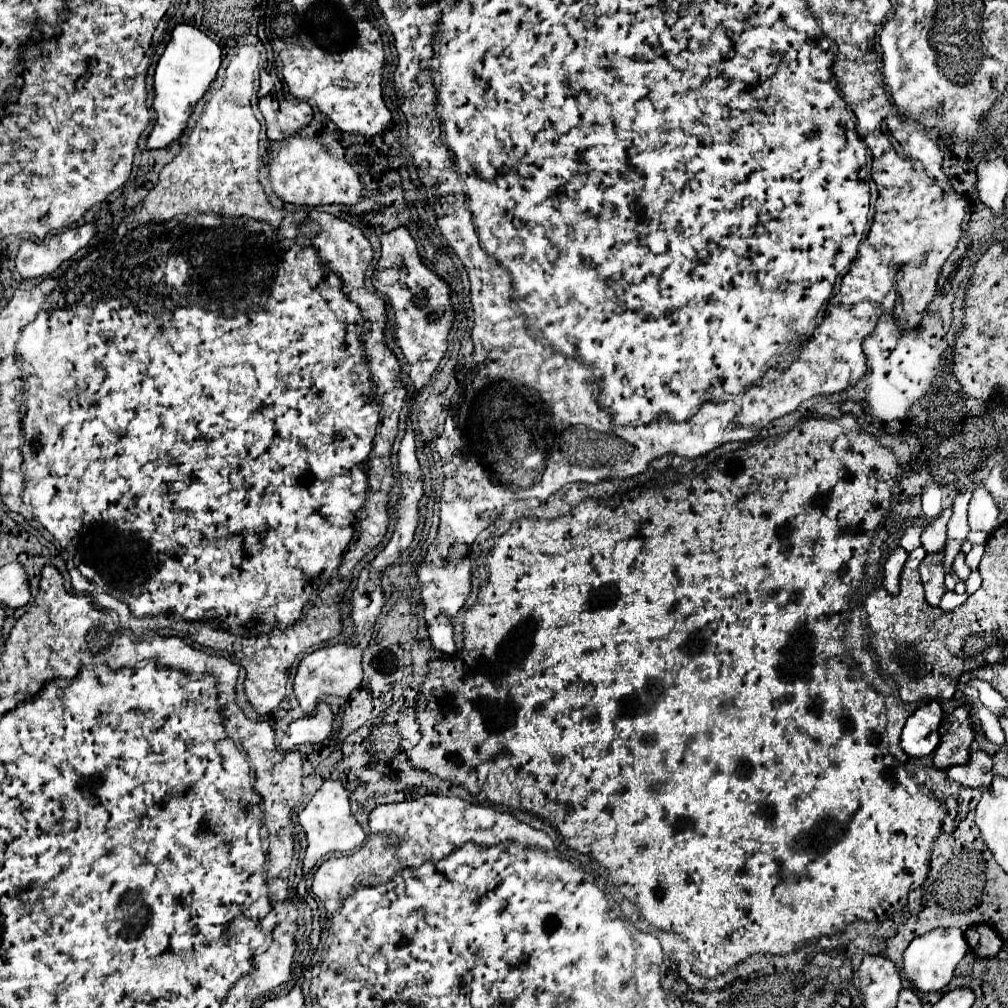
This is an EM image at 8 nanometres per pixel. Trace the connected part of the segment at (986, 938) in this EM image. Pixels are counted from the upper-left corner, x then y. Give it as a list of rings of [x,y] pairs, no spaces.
[[[986,923],[972,925],[972,927],[966,931],[966,937],[968,937],[970,949],[972,949],[978,957],[994,957],[994,955],[998,955],[1000,947],[1002,947],[1002,937],[1000,937],[1000,933],[998,933],[992,925],[986,925]]]

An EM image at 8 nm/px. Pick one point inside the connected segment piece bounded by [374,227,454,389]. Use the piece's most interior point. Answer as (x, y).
(421, 301)

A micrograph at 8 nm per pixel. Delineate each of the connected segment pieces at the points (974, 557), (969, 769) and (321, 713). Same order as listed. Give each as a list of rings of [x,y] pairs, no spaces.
[[[974,545],[971,551],[966,555],[965,562],[970,567],[971,570],[977,569],[979,563],[984,554],[984,545]]]
[[[972,751],[966,765],[954,765],[948,771],[948,777],[958,781],[964,787],[982,787],[992,783],[992,757],[986,751]]]
[[[320,701],[318,707],[312,711],[312,715],[306,715],[290,723],[286,735],[280,741],[280,747],[288,751],[302,743],[322,743],[332,731],[332,721],[334,715],[330,707],[324,701]]]

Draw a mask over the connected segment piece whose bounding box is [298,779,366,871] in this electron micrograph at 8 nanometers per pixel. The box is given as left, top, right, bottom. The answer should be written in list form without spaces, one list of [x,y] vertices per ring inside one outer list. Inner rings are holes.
[[[332,779],[324,781],[322,787],[318,789],[318,793],[312,797],[312,801],[298,813],[298,821],[302,823],[306,837],[308,837],[308,849],[306,849],[306,857],[304,857],[306,871],[310,871],[328,853],[352,851],[358,845],[362,845],[366,839],[366,833],[362,831],[360,823],[356,821],[356,817],[350,809],[348,793],[340,781],[332,781]]]

